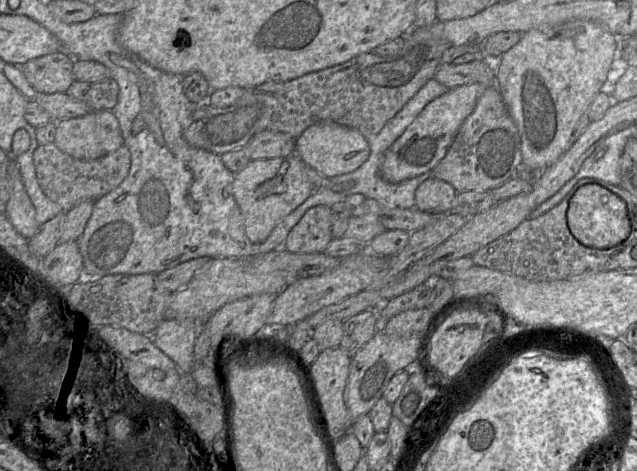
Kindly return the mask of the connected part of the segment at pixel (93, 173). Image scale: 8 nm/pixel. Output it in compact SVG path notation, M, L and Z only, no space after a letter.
M50 143L38 145L33 154L33 161L43 193L63 211L68 211L83 201L96 201L118 187L129 173L131 154L123 144L117 150L95 160L79 160L63 153L54 143Z

